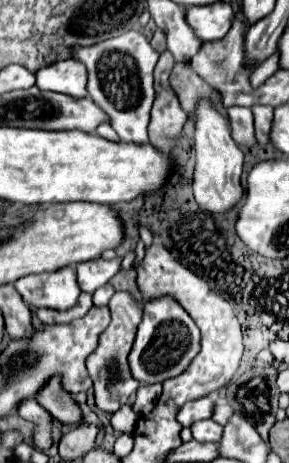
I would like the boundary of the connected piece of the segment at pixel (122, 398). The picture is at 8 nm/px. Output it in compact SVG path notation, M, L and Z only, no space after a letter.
M115 292L113 298L109 300L109 310L111 310L111 324L103 332L99 348L89 356L87 370L95 388L95 406L103 412L113 414L123 404L129 404L131 396L139 388L139 382L131 376L127 368L127 352L131 350L131 344L135 340L135 332L143 316L143 304L137 302L129 292Z

